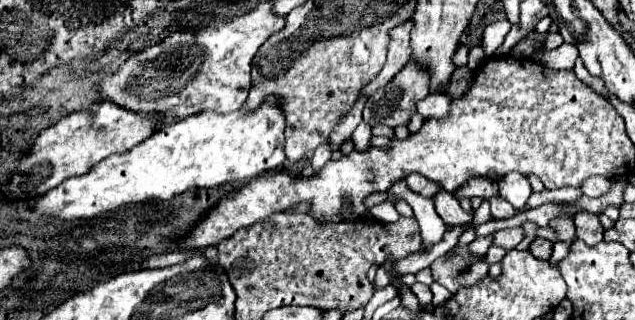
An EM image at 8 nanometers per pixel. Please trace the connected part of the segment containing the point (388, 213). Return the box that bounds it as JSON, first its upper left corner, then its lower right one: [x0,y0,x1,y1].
[369,200,399,221]

